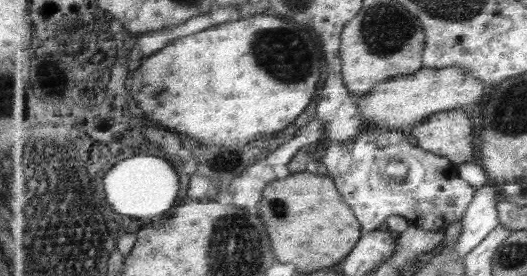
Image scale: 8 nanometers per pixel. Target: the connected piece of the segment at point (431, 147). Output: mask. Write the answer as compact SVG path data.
M467 110L441 111L415 126L411 132L418 145L432 153L443 155L458 166L469 163L475 154L475 128Z

